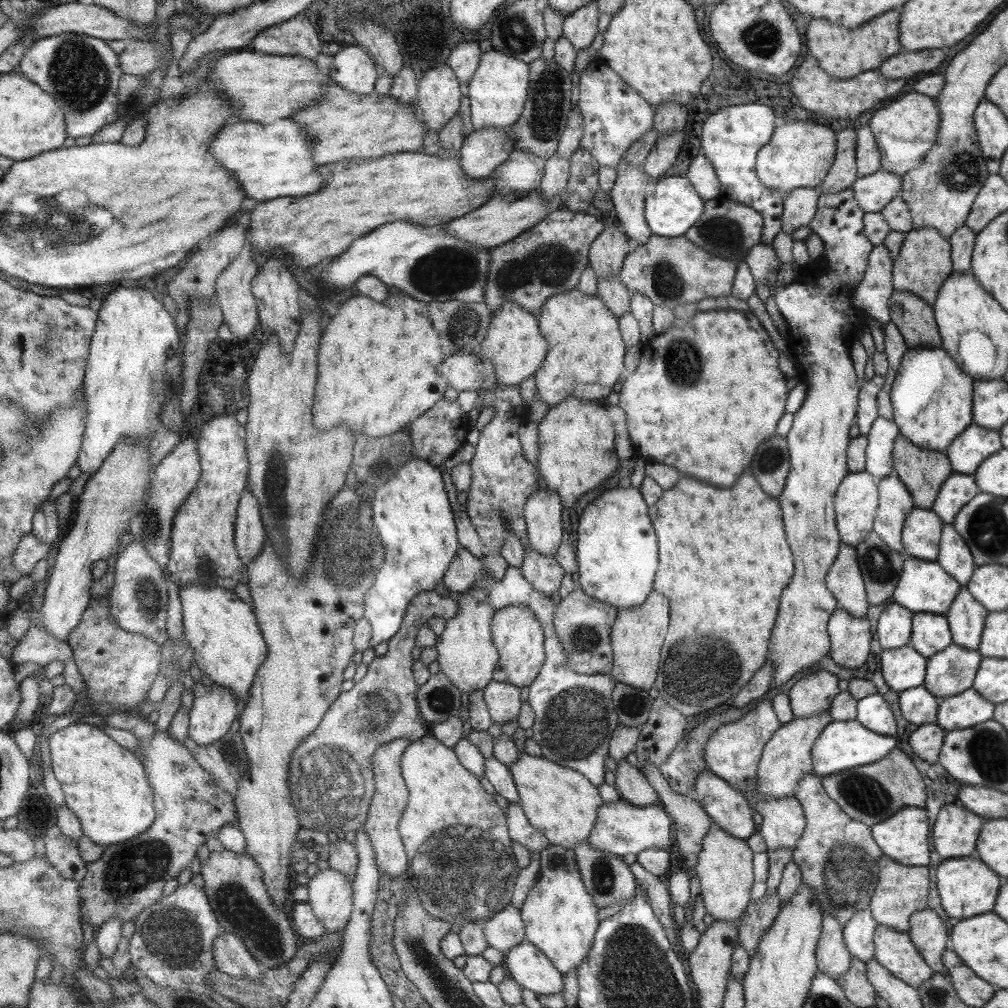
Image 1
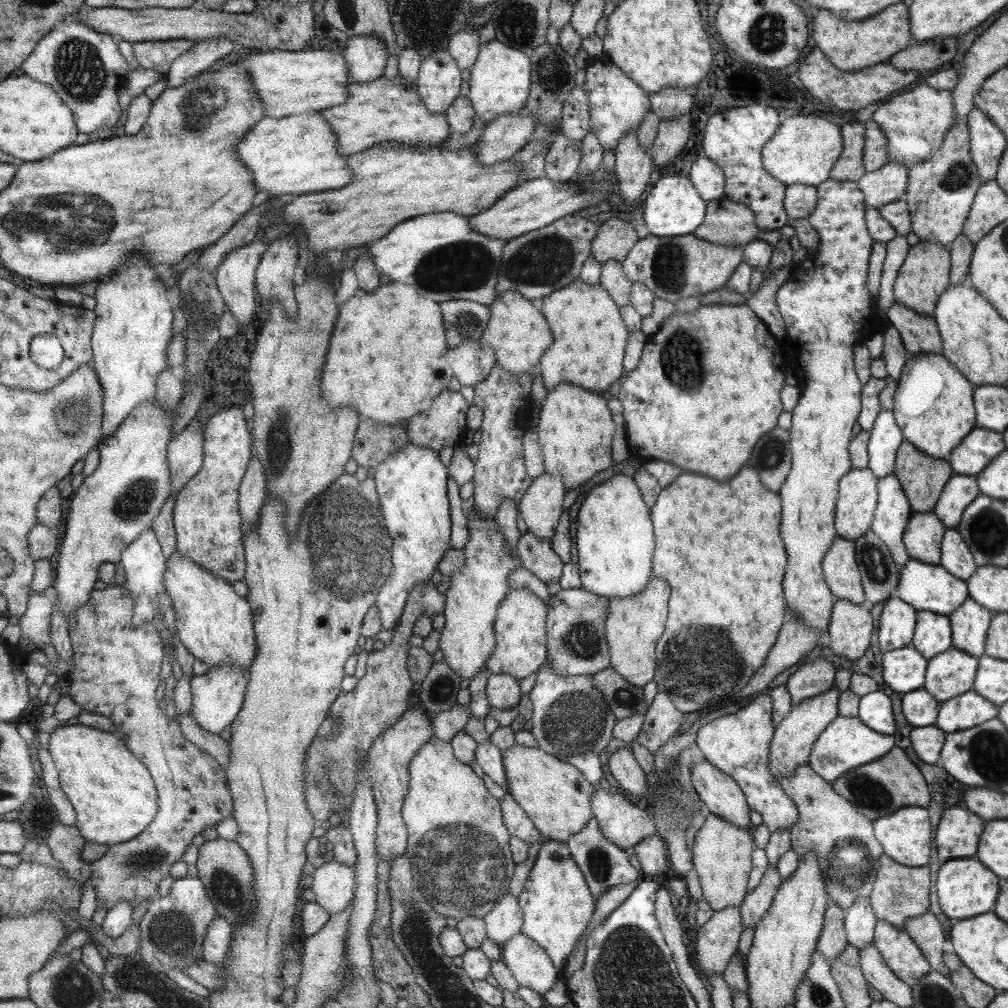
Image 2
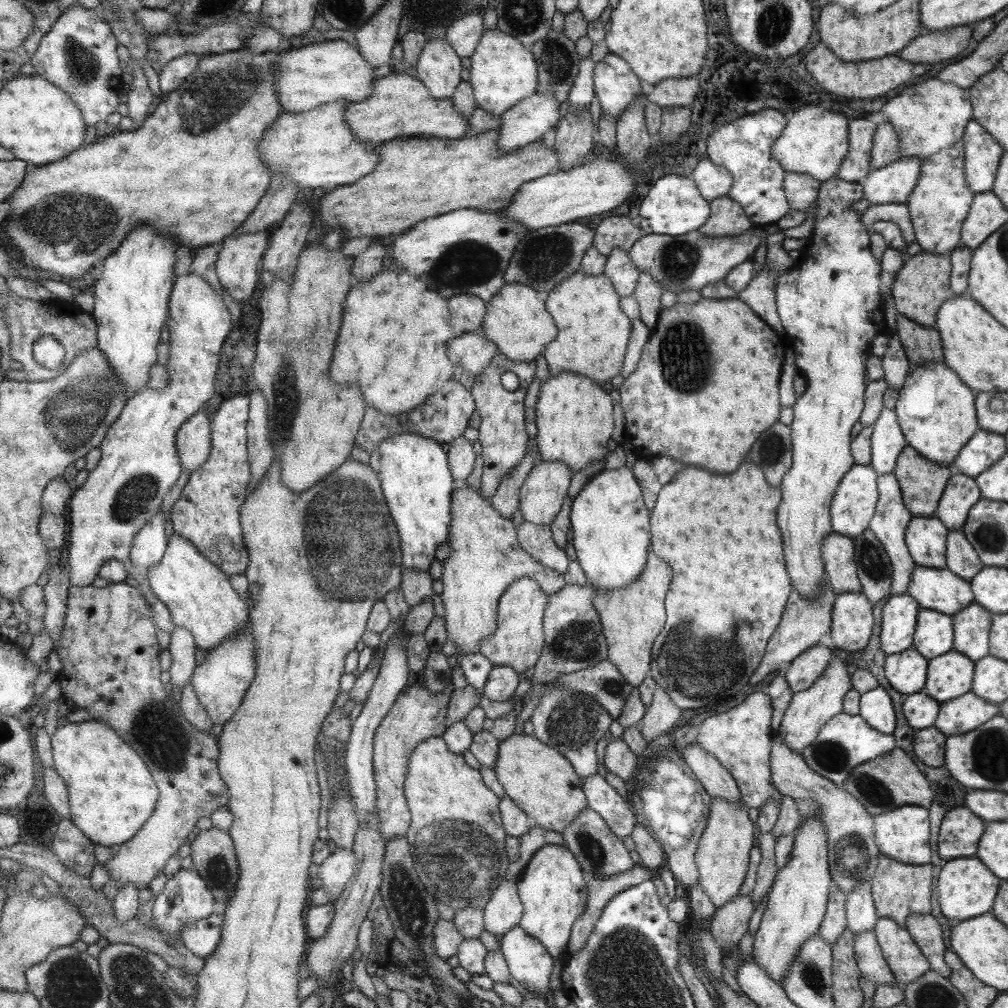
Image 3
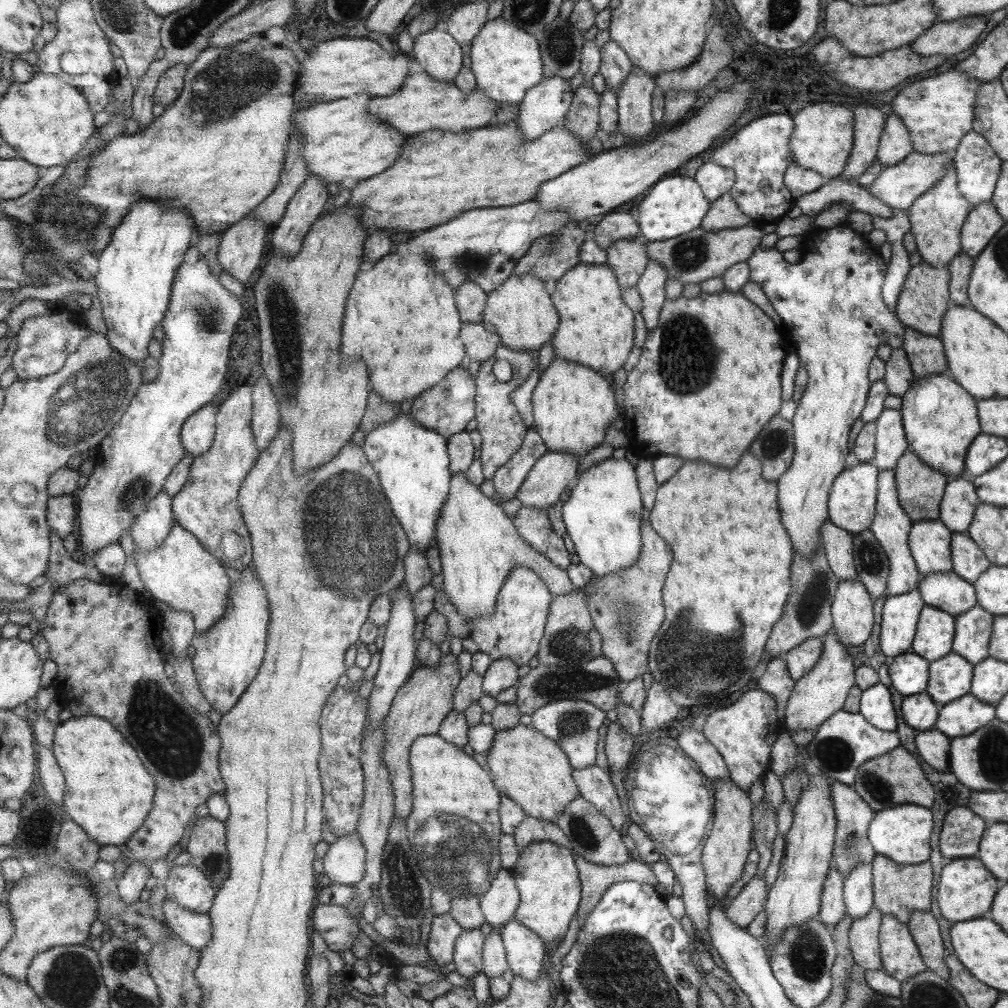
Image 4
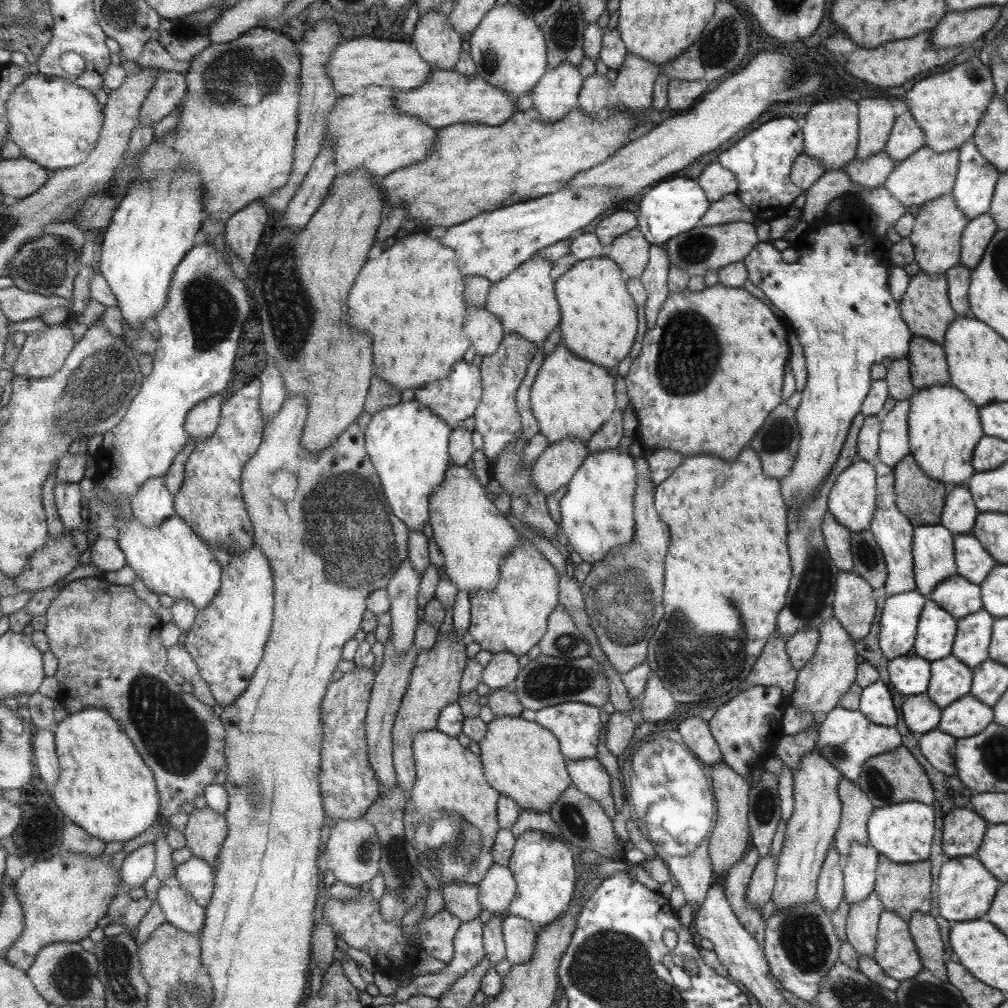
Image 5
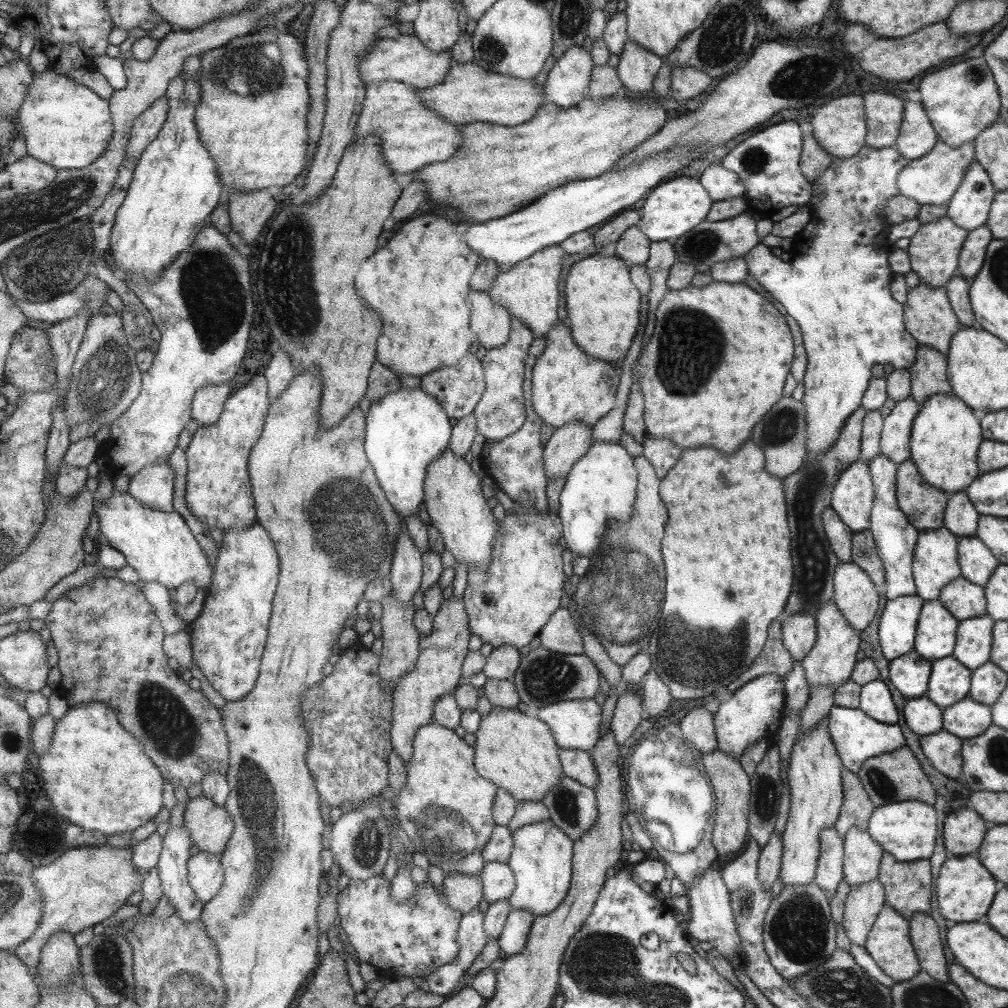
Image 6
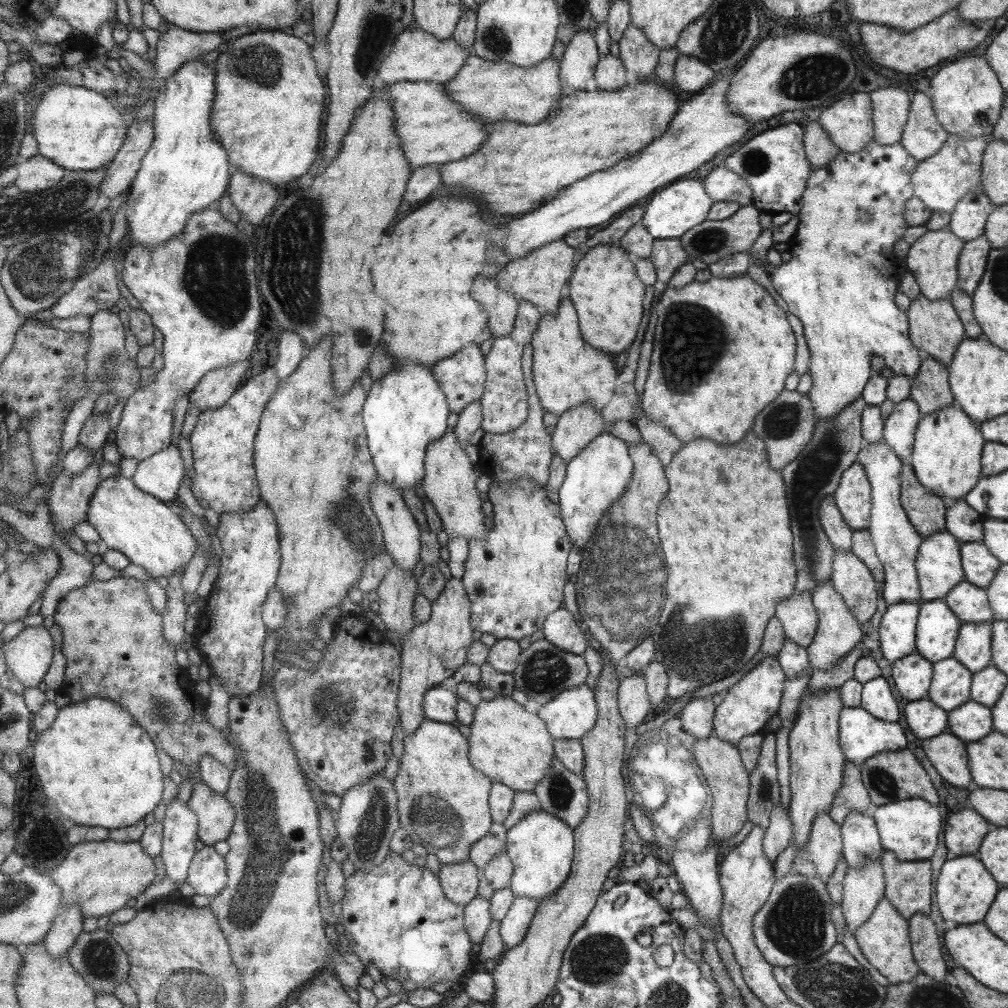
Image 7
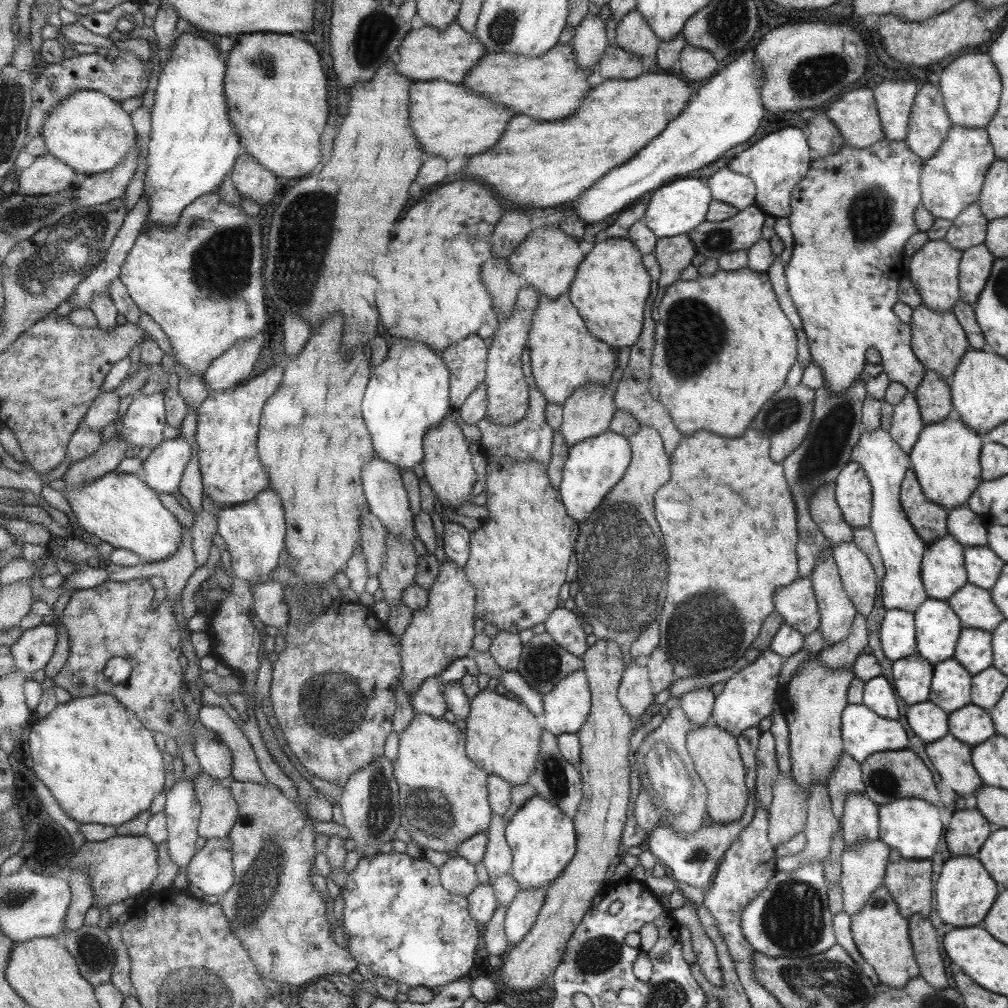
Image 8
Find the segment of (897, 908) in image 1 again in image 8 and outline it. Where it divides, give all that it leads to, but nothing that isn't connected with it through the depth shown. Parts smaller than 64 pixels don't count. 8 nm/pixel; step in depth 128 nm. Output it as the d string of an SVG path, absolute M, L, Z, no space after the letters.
M890 849L882 886L890 892L904 917L929 914L929 888L931 888L929 884L931 884L929 858L909 860L896 850Z

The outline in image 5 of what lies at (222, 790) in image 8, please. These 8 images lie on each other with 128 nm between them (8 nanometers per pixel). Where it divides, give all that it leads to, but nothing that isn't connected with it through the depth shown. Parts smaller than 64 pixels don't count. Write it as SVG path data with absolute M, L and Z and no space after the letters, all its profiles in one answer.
M205 806L193 809L188 814L183 830L185 846L190 848L193 856L207 861L215 869L222 844L229 834L226 817Z

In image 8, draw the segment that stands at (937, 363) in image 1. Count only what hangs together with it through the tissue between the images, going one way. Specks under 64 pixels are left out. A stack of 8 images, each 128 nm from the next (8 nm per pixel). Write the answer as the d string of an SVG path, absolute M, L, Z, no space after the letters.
M955 416L928 424L922 428L918 440L908 454L909 467L913 469L927 501L935 502L943 508L963 507L978 489L979 452L982 452L981 440L971 428Z

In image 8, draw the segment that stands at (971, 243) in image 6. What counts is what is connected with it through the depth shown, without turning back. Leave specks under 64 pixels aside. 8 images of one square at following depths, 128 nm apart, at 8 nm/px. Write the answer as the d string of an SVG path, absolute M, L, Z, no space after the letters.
M985 242L962 251L959 261L959 298L965 304L974 306L982 295L994 259Z

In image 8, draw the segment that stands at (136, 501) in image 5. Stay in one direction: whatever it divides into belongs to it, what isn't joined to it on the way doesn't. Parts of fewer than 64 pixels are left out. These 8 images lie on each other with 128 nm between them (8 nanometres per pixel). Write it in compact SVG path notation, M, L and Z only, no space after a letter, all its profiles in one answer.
M183 437L162 440L161 443L152 448L148 457L142 461L143 469L140 473L144 475L146 484L153 488L155 492L166 493L179 498L179 478L181 478L185 464L189 462L189 456L191 456L191 448Z

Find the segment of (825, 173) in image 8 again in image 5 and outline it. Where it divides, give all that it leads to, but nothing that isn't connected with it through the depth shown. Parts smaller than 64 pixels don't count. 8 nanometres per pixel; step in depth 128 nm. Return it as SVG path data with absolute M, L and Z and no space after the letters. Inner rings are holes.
M881 151L867 160L854 158L841 169L848 176L850 182L856 186L879 188L884 186L886 179L896 167L896 163ZM847 192L842 197L845 200L845 207L840 214L827 215L812 224L812 229L805 236L807 246L798 250L801 256L795 262L784 262L772 243L765 241L755 244L742 260L746 268L747 281L754 284L775 308L779 308L793 326L799 344L803 346L803 356L807 362L806 383L800 391L801 397L795 413L801 433L798 456L794 460L791 472L783 480L779 480L779 484L783 484L785 504L789 504L793 498L795 510L799 510L805 502L814 499L823 484L822 480L833 468L846 440L851 420L861 412L863 399L870 392L871 364L881 362L883 358L892 361L908 358L910 340L913 338L913 333L901 317L898 301L890 296L889 280L892 264L888 248L883 246L884 239L875 234L872 213L863 210L857 203L857 199L860 199L858 194Z

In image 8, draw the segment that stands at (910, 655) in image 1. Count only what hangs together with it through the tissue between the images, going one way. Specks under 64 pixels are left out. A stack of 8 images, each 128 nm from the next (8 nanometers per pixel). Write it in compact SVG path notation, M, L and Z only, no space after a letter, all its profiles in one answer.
M915 653L905 659L892 662L891 680L897 694L908 705L922 703L928 700L930 682L933 678L934 665Z

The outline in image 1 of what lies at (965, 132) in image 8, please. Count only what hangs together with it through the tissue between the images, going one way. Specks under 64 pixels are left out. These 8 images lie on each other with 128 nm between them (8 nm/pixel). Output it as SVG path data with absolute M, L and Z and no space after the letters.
M879 170L857 177L850 187L864 213L880 212L891 199L901 193L902 179L888 170Z

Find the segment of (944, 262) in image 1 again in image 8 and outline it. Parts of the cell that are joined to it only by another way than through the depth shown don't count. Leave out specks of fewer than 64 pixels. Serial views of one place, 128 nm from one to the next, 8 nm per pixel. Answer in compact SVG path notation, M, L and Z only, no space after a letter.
M921 303L918 307L913 308L909 327L913 334L910 347L913 349L914 355L921 361L925 372L927 370L937 372L941 379L948 382L953 377L954 370L958 367L962 356L969 350L966 333L954 313L951 309L945 312L935 312Z

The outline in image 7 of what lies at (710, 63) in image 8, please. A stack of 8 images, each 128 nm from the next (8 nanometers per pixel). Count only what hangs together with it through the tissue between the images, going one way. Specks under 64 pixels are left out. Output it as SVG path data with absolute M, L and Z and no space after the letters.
M678 55L676 58L673 84L679 92L699 92L714 79L713 70L694 56Z

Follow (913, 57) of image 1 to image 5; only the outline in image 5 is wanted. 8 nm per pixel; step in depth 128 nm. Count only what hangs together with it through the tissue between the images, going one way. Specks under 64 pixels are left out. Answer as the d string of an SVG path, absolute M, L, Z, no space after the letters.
M987 6L961 12L948 10L937 27L931 30L930 43L935 48L965 46L981 39L997 21L1001 7Z

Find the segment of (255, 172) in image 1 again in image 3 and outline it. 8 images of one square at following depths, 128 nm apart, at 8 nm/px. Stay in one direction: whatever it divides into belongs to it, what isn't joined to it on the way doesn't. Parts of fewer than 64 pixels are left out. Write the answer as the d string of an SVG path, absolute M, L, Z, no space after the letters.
M339 99L332 103L320 104L305 112L282 113L275 122L263 133L259 142L259 155L265 164L271 166L273 172L287 174L289 180L309 186L309 188L331 188L331 186L345 186L353 184L357 178L369 174L377 162L379 154L374 148L365 148L358 138L351 132L346 121L346 106L348 102Z

